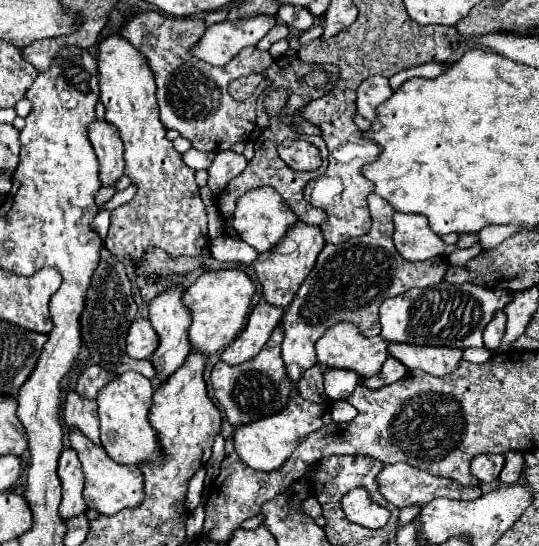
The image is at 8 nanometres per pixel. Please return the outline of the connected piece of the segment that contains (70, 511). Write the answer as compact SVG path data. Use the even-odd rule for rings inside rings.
M66 448L60 454L58 460L58 478L62 482L62 502L58 508L60 518L68 520L86 510L86 502L82 498L82 488L84 488L84 478L82 478L82 468L76 452L72 448Z

